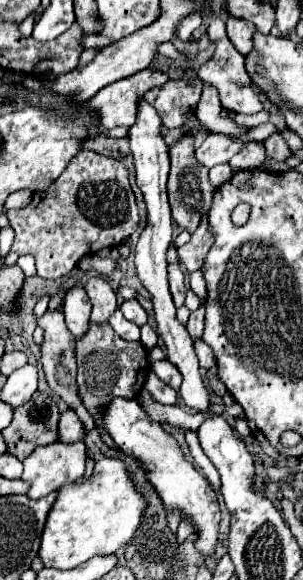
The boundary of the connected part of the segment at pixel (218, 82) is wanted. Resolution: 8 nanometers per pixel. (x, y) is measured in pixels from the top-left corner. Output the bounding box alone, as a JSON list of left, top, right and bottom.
[197,18,263,114]

